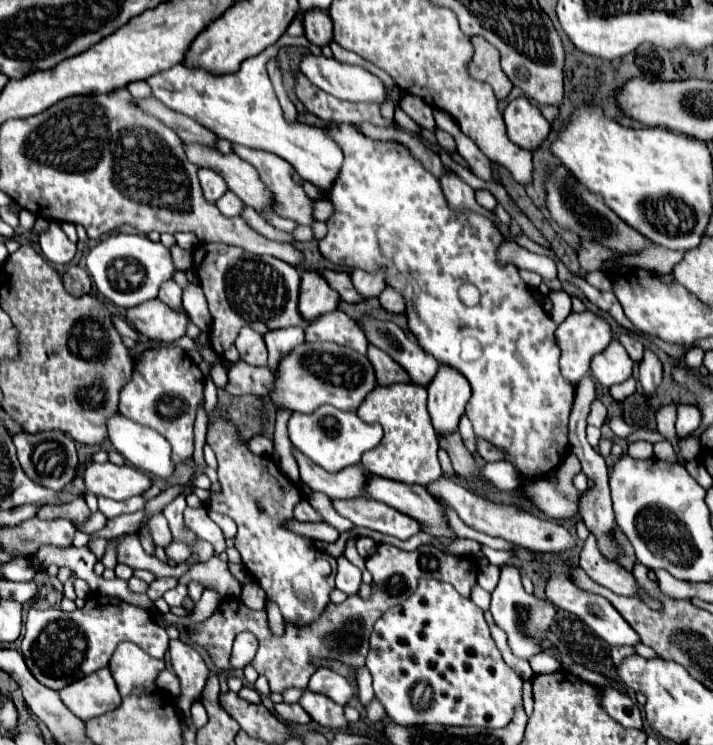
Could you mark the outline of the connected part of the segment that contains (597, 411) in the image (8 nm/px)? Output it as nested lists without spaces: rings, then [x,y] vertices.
[[[596,401],[596,403],[592,405],[590,415],[588,415],[588,425],[602,427],[604,423],[606,423],[606,407],[604,407],[600,401]]]

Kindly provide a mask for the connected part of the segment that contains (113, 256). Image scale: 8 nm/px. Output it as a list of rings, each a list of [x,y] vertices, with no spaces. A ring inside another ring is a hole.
[[[118,233],[118,235],[110,235],[106,239],[102,239],[94,249],[90,249],[88,257],[86,257],[86,267],[88,267],[88,273],[96,285],[96,289],[106,297],[110,299],[114,305],[118,307],[124,307],[124,309],[130,309],[130,307],[138,307],[140,303],[146,303],[146,301],[152,301],[158,297],[158,289],[162,287],[164,281],[172,279],[172,275],[176,273],[176,267],[172,263],[172,257],[170,257],[170,249],[164,247],[160,241],[154,243],[150,241],[146,235],[126,235],[126,233]],[[126,257],[132,257],[132,259],[138,259],[138,263],[144,267],[146,271],[146,283],[142,283],[136,291],[126,291],[126,293],[120,293],[116,291],[108,277],[106,277],[106,271],[108,267],[116,261],[116,259],[126,259]]]

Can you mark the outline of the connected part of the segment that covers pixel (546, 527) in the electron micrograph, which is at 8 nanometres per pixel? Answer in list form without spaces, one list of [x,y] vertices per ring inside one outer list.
[[[446,477],[436,479],[436,483],[426,485],[426,489],[432,497],[438,497],[444,505],[452,507],[468,527],[472,527],[476,531],[482,531],[486,535],[502,537],[502,539],[506,539],[510,543],[516,543],[516,545],[522,545],[526,549],[532,549],[532,551],[538,551],[538,553],[554,553],[554,555],[570,551],[576,545],[576,537],[570,535],[570,531],[564,531],[562,525],[556,525],[556,523],[546,521],[546,519],[538,519],[538,517],[534,517],[526,511],[520,511],[512,505],[500,505],[500,503],[494,503],[490,499],[476,497],[464,485],[454,483]]]

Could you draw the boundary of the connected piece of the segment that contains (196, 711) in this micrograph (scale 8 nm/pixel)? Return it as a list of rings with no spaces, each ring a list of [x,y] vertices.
[[[194,703],[192,705],[192,723],[194,723],[194,727],[200,729],[206,721],[208,721],[208,715],[206,715],[204,705],[202,703]]]

